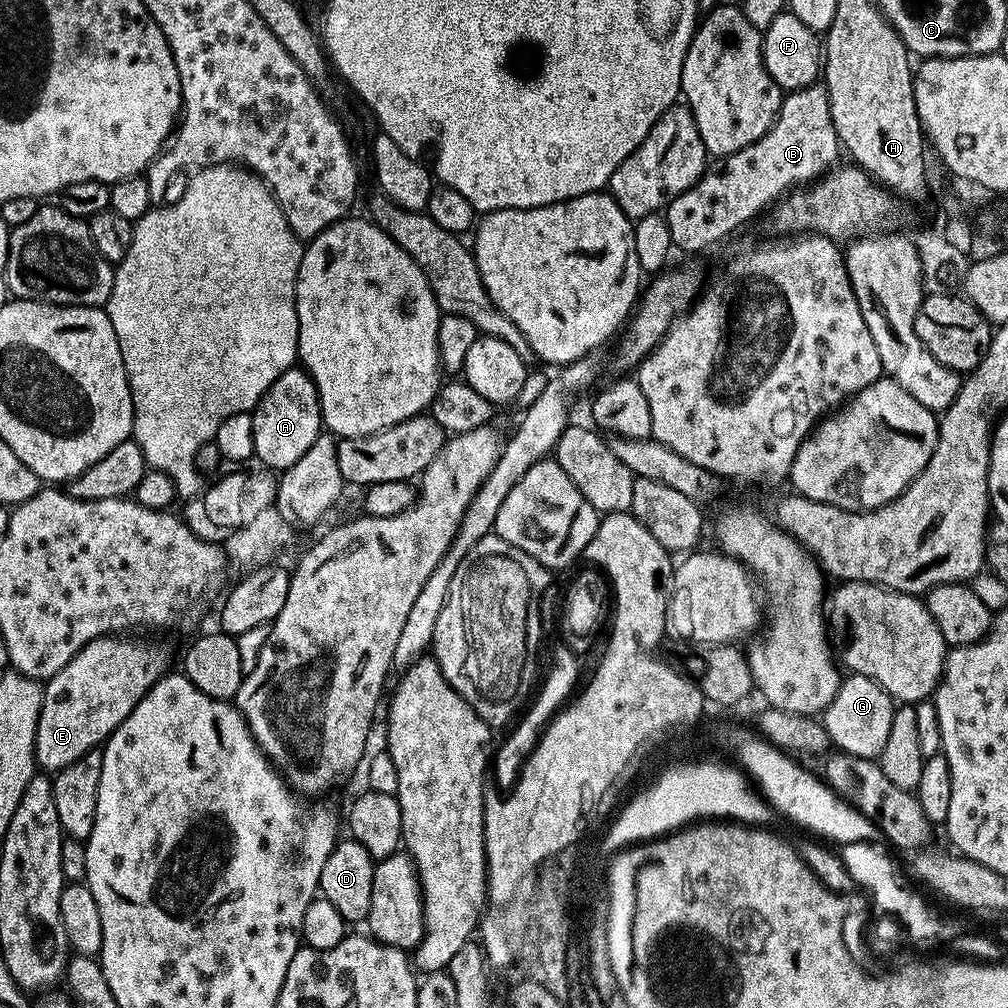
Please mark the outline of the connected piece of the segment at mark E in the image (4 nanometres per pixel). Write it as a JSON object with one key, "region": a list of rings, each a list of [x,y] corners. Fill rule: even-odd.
{"region":[[[113,634],[91,640],[43,685],[44,701],[36,731],[37,769],[55,774],[70,766],[70,762],[78,762],[82,754],[99,749],[113,730],[127,718],[130,710],[134,710],[134,706],[138,706],[144,695],[169,671],[168,652],[162,645],[143,644],[140,640],[128,639],[132,638],[124,634]]]}

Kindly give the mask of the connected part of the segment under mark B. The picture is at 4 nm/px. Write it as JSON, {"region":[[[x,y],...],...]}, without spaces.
{"region":[[[813,86],[787,93],[776,124],[758,142],[709,163],[693,188],[673,198],[666,209],[673,245],[679,251],[700,252],[718,243],[763,208],[771,209],[789,192],[820,179],[839,156],[842,149],[830,118],[828,89]]]}

